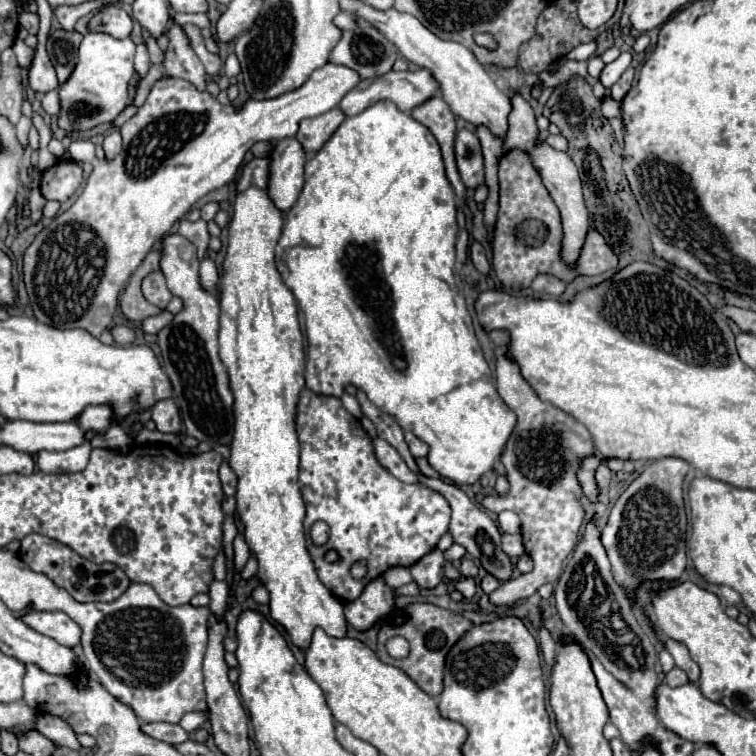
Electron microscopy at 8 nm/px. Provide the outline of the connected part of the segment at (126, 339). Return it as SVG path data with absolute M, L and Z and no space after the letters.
M114 326L110 328L110 334L114 336L114 342L116 344L130 344L134 340L134 332L128 328L128 326Z

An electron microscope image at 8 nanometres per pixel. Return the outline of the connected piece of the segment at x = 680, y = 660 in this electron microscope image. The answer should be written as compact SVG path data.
M666 640L666 650L672 654L676 666L688 674L688 680L690 680L692 684L696 684L698 678L700 678L700 670L698 670L698 666L696 666L696 662L692 662L686 646L680 644L680 642L676 642L676 640Z

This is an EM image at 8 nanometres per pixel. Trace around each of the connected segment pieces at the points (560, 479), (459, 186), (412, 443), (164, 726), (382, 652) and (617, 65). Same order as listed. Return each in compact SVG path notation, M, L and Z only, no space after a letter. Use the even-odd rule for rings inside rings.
M490 330L488 338L494 344L496 356L496 390L504 404L516 412L518 422L500 458L506 466L510 490L506 498L486 496L482 500L482 506L490 512L512 510L520 516L524 548L534 560L532 572L508 580L504 586L490 594L492 604L504 606L532 596L546 582L558 582L562 574L562 564L574 550L578 542L578 530L584 522L584 510L578 502L578 496L582 496L580 484L576 480L578 462L582 456L594 452L594 442L584 424L574 420L570 414L558 410L556 406L544 404L526 382L526 378L522 378L520 366L512 358L508 358L508 330Z
M436 94L428 102L424 102L422 106L416 106L410 114L412 114L414 120L424 124L434 134L434 138L438 140L440 150L442 150L442 158L444 158L444 166L446 166L446 178L448 178L450 186L454 188L456 196L464 198L466 188L464 188L464 184L462 184L462 180L458 176L456 162L454 162L456 118L454 118L452 110L444 102L444 98L440 94Z
M406 432L406 442L408 442L410 452L414 454L414 458L424 458L424 456L428 456L428 446L426 446L426 442L422 442L420 438L416 438L412 432Z
M152 722L152 724L142 724L140 730L156 740L168 742L168 744L180 744L188 740L188 732L182 730L178 724L168 724L168 722Z
M410 604L406 606L406 616L408 620L400 626L392 626L392 624L384 624L378 632L378 658L384 662L384 664L390 664L390 666L396 666L400 668L404 674L408 674L426 694L430 696L438 696L442 692L442 670L444 670L444 658L448 654L448 650L454 646L454 642L472 626L466 618L462 618L460 614L452 612L452 610L444 610L444 608L438 608L434 604ZM394 636L402 636L408 640L410 644L410 654L406 658L392 658L388 652L386 652L386 640L388 638L394 638Z
M622 52L614 62L604 66L604 70L600 74L600 82L604 84L604 88L610 88L622 76L622 72L630 66L630 60L632 60L632 56L628 52Z

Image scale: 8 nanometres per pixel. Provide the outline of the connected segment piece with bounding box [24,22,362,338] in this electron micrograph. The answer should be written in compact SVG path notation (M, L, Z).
M170 22L170 28L166 30L166 36L168 36L170 42L168 42L168 50L166 50L164 70L166 70L168 76L174 76L174 78L162 78L162 80L158 80L158 82L150 88L150 94L148 94L146 102L144 102L144 104L138 108L138 112L120 128L122 140L124 140L122 152L120 152L116 158L112 158L112 160L98 160L98 158L92 158L92 160L90 160L92 166L94 166L94 170L92 170L92 174L88 176L88 180L86 180L84 188L82 188L82 194L78 196L78 200L76 200L64 214L56 216L56 218L36 236L36 240L30 244L30 248L28 248L26 254L24 254L24 284L26 284L28 296L30 296L30 306L32 306L32 310L34 310L34 316L36 316L40 322L48 324L48 326L54 326L54 328L82 328L82 330L86 330L86 332L90 332L90 334L94 334L94 336L98 338L98 336L112 324L112 316L114 316L116 306L118 306L118 294L120 294L120 290L122 290L124 284L128 282L130 274L132 274L132 272L142 264L142 260L148 256L148 252L152 250L152 246L172 228L174 222L182 220L182 218L190 212L190 208L192 208L202 196L206 196L208 192L212 192L212 190L216 190L216 188L222 188L224 184L228 184L230 180L236 178L236 174L238 174L238 170L240 170L240 166L242 166L244 154L250 150L250 146L252 146L254 142L260 142L260 140L284 140L284 138L288 138L288 136L296 136L298 126L300 126L300 120L304 120L304 118L314 118L314 116L320 116L320 114L324 114L324 112L336 108L336 106L340 104L340 100L342 100L354 86L358 86L358 82L362 80L360 74L354 74L354 70L350 70L348 66L338 66L338 64L334 64L334 62L328 62L326 66L322 66L322 68L318 68L316 72L312 72L312 76L308 78L308 82L306 82L304 86L300 86L298 90L286 92L286 94L282 94L282 96L278 96L278 98L272 98L272 100L252 100L252 98L250 98L250 100L244 102L244 108L242 108L240 112L234 112L232 104L222 106L212 94L200 92L200 90L206 88L206 72L204 72L204 66L202 66L200 58L194 54L194 50L190 50L190 40L186 38L184 28L182 28L180 24L176 24L176 22Z

